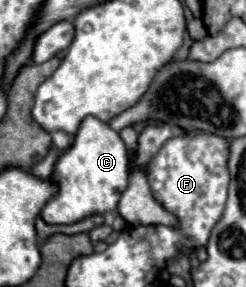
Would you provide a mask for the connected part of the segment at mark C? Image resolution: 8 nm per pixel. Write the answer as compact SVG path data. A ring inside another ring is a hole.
M88 116L80 126L70 150L56 162L52 180L60 186L60 194L46 202L42 218L48 224L74 224L92 214L112 212L128 186L128 152L118 132L108 124Z

